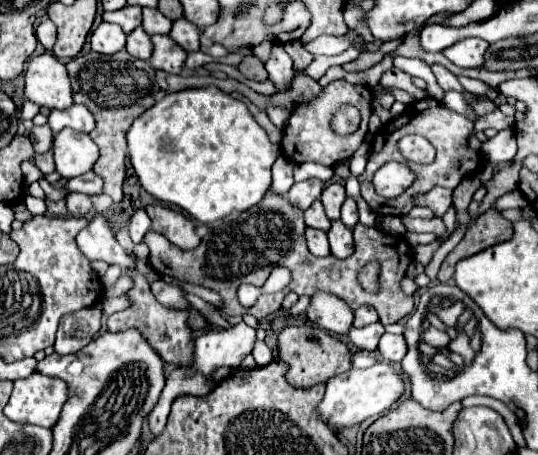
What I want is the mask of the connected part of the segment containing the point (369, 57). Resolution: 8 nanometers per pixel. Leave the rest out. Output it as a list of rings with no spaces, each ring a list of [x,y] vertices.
[[[364,51],[364,53],[360,53],[360,57],[358,57],[356,61],[342,65],[342,69],[344,69],[344,71],[366,71],[366,69],[370,69],[370,67],[376,65],[376,63],[380,63],[380,53],[378,53],[378,51],[376,51],[376,53]]]

